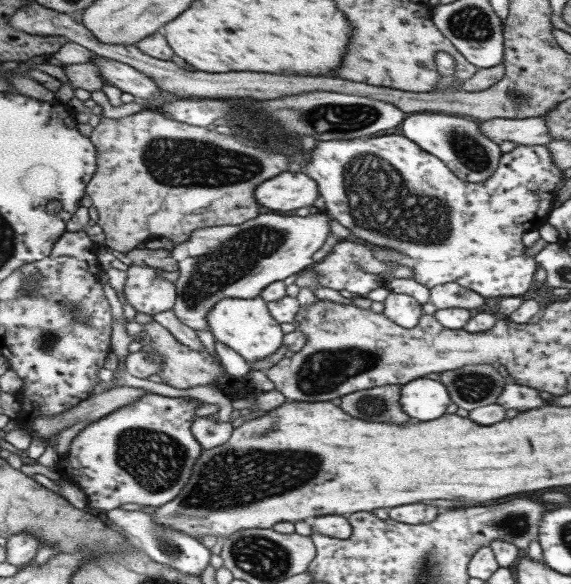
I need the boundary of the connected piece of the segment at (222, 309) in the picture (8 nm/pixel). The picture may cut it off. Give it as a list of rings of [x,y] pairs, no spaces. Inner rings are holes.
[[[260,295],[253,299],[222,299],[207,313],[207,324],[215,342],[227,345],[249,364],[274,355],[284,344],[280,323],[270,314],[267,302]]]

